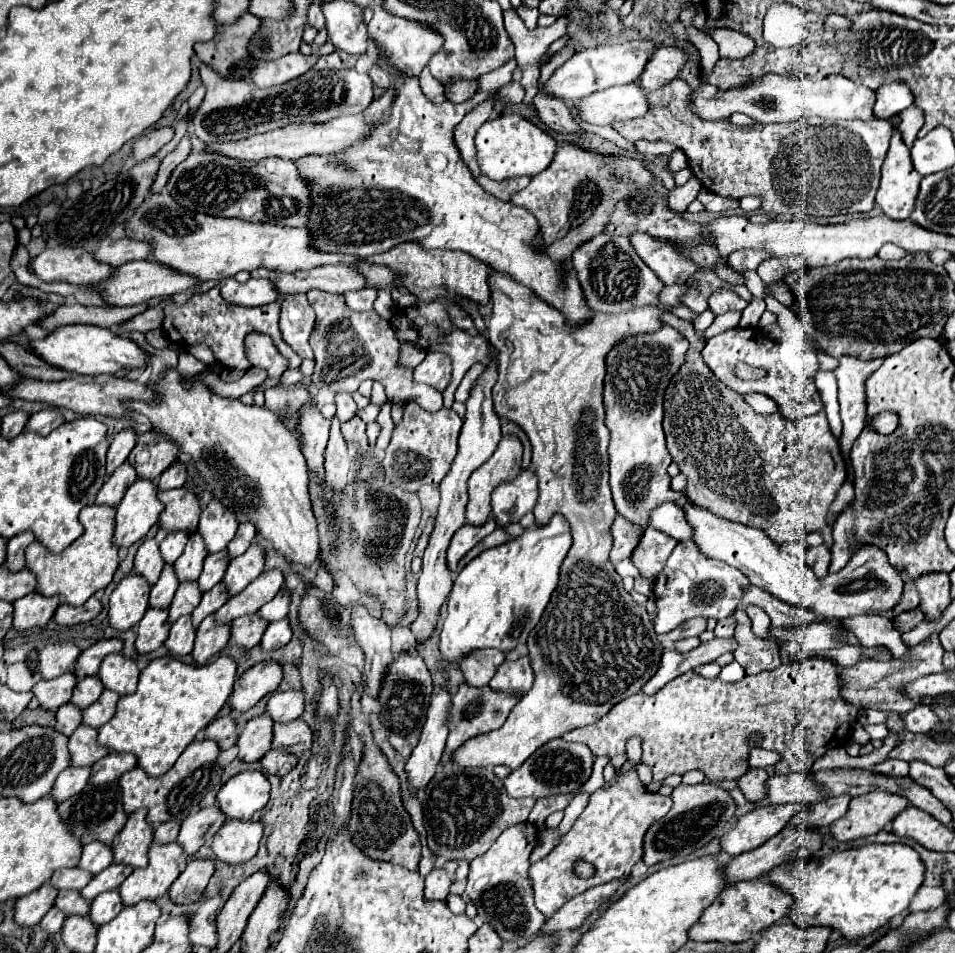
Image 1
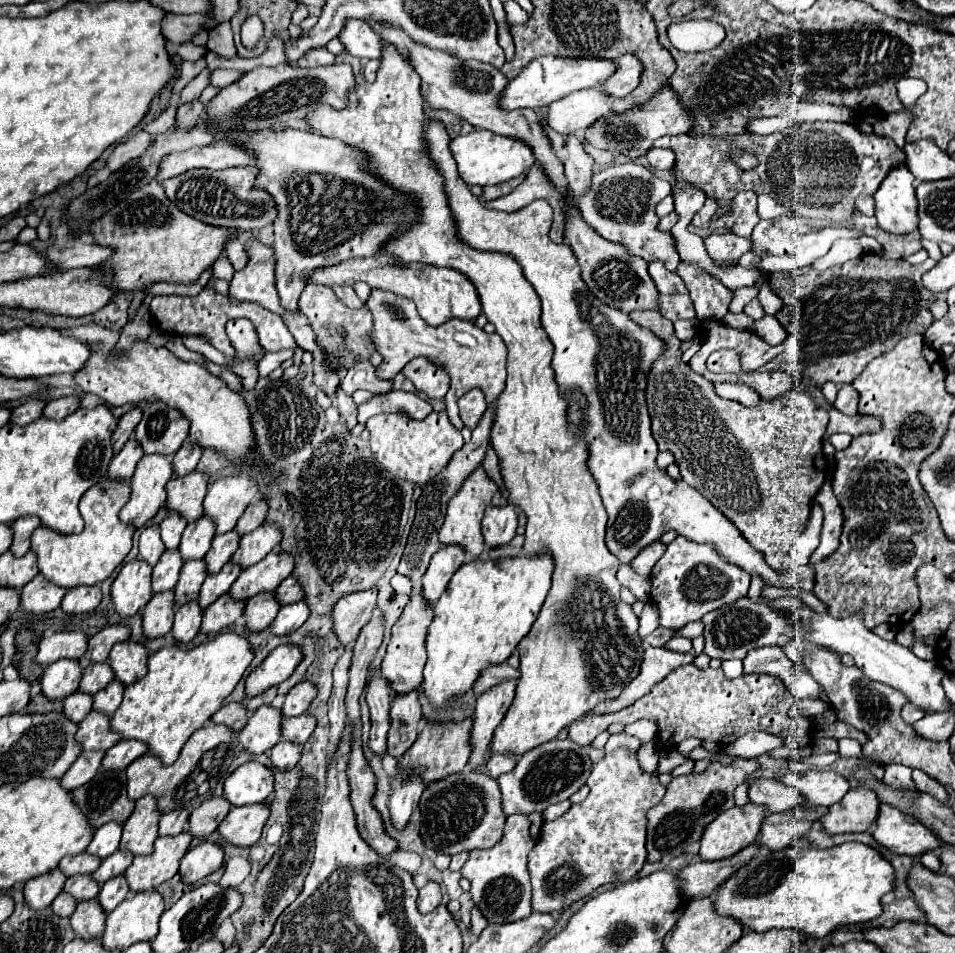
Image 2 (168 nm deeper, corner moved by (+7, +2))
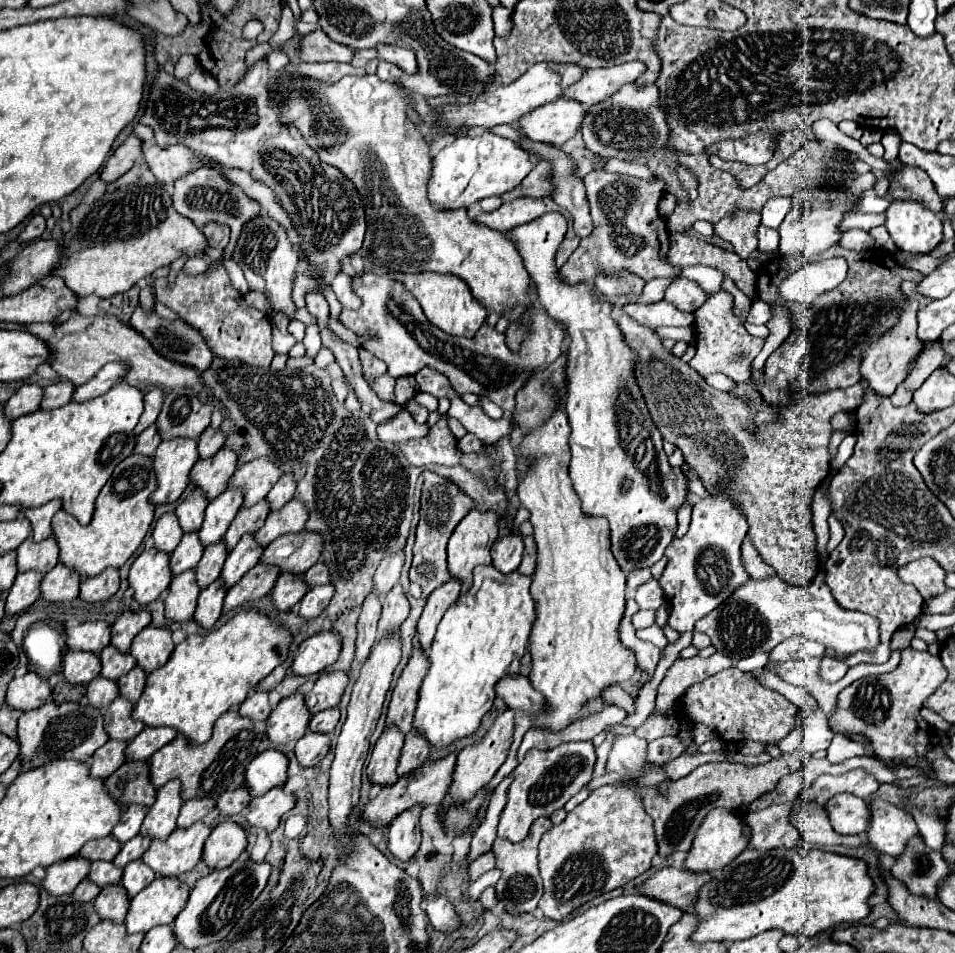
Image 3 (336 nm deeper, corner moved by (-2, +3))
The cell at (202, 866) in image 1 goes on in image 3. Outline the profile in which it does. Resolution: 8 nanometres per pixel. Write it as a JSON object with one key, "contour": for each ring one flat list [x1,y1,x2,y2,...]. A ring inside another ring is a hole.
{"contour":[[221,819,205,843,203,859,211,869,229,867,247,847,247,835,233,819]]}

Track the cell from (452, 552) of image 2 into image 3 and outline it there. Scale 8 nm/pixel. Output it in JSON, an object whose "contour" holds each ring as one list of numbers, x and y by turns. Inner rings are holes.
{"contour":[[447,581,447,585,439,587,435,593,431,593,431,599,427,599,427,605,423,609,423,615,417,623,417,643,423,651,427,651,431,647,431,641,435,637,437,625,443,619,445,611,457,601,461,589,459,589,459,581]]}

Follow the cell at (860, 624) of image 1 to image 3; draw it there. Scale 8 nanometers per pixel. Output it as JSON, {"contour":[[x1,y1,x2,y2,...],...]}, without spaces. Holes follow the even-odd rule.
{"contour":[[745,537,743,543,741,543,741,561,743,561,743,567,749,573,749,577,776,575,772,567,767,567,767,563,763,563,763,559,759,557,759,553,755,553,755,547,751,545,749,537]]}

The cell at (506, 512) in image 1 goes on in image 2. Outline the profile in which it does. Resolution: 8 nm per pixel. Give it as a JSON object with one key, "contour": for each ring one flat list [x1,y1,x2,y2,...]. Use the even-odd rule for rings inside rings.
{"contour":[[512,502,504,506,490,504,482,520,482,534,484,534,486,550,510,542,516,536,516,526,518,526,518,506,516,504]]}

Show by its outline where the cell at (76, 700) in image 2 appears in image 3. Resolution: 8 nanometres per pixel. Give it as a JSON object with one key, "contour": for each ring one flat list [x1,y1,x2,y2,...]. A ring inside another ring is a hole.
{"contour":[[95,677,87,685,87,699,91,701,91,705,95,705,99,709,107,707,115,697,119,697,117,681,111,681,111,679,105,679,105,677]]}

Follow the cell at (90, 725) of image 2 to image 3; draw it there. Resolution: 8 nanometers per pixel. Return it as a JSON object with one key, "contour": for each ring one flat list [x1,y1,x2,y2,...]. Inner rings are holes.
{"contour":[[117,697,109,705,105,713,105,725,107,725,107,733,111,739,131,741,145,729,143,723,131,719,131,711,133,711,133,703,129,703,125,697]]}

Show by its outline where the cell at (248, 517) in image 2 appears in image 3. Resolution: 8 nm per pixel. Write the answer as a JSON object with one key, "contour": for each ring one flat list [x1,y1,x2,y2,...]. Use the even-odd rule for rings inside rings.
{"contour":[[285,473,285,475,279,479,279,483,275,483,273,489,271,489,269,495,267,495,267,501,269,501,271,509,281,509,281,505,285,505,285,503,293,497,295,487,297,487,297,485,295,485,293,475,291,475,291,473]]}

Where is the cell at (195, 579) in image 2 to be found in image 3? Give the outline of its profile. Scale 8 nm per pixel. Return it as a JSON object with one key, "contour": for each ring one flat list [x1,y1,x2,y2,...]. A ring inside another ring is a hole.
{"contour":[[225,539,213,543,213,545,207,545,205,547,205,553,195,569,197,573,197,583,201,589,205,589,207,585,211,585,219,575,221,575,221,569,223,569,223,563,227,559,227,545,225,545]]}

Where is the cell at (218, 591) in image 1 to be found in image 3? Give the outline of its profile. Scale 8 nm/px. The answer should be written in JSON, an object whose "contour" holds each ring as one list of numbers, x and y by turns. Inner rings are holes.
{"contour":[[245,533,223,565,221,577,225,579,225,585,233,587,249,569,259,563,263,551,265,547,255,541,255,533]]}

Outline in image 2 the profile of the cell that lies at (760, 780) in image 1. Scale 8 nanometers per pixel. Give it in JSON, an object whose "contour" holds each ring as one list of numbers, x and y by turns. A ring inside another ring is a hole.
{"contour":[[754,778,748,786,748,798,752,804,760,804,770,808,770,812,786,812,790,808,804,808,808,802,792,790,790,786,782,786,774,778]]}

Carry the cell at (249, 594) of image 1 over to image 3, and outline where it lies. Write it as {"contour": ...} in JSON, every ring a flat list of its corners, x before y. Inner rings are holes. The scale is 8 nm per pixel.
{"contour":[[297,531,297,533,285,533,271,541,265,547,265,553,261,557,261,563,279,565,281,571,291,573,305,573,309,567,313,567,323,551,323,539,317,531]]}

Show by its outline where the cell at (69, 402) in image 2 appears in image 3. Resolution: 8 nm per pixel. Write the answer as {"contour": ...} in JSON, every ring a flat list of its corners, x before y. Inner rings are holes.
{"contour":[[121,361,119,363,107,363,107,365,103,365,103,369,99,369,99,373,95,373,91,377,91,381,77,387,73,401,83,403,83,401,89,401,93,397,99,397,99,395,107,393,115,383,123,381,125,375,127,375,125,363,121,363]]}

